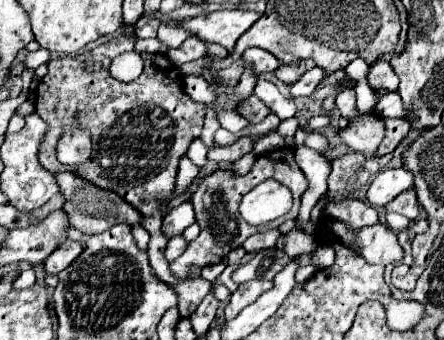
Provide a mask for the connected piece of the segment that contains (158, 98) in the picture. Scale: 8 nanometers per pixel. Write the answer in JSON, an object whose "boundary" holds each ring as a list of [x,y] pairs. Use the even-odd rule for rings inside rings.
{"boundary":[[[122,34],[122,36],[112,38],[110,42],[94,48],[86,56],[80,56],[80,58],[78,56],[60,56],[60,58],[48,62],[48,74],[38,82],[36,96],[34,96],[36,112],[50,124],[50,132],[46,132],[46,140],[42,142],[42,148],[40,148],[40,164],[52,174],[74,172],[74,174],[92,182],[98,188],[116,192],[118,196],[122,196],[126,202],[134,204],[134,208],[138,208],[142,212],[142,216],[144,216],[142,226],[150,234],[148,258],[150,258],[150,264],[154,268],[154,274],[158,278],[166,280],[166,284],[172,286],[178,292],[178,296],[180,296],[180,300],[178,300],[180,316],[188,318],[196,310],[196,306],[202,302],[202,298],[208,294],[210,282],[204,280],[204,278],[184,282],[184,280],[178,280],[170,272],[170,266],[168,266],[166,258],[162,256],[168,240],[162,236],[160,224],[162,224],[162,208],[170,202],[170,198],[176,190],[178,160],[188,150],[190,142],[200,136],[200,130],[202,130],[202,124],[204,124],[204,106],[194,102],[184,92],[182,82],[178,82],[178,66],[174,68],[174,64],[170,64],[170,60],[164,54],[142,54],[144,72],[142,72],[140,78],[136,78],[132,82],[120,82],[120,80],[112,78],[110,76],[110,62],[118,54],[132,52],[132,50],[134,50],[134,36],[132,34]],[[68,128],[86,128],[92,136],[94,150],[92,150],[90,160],[84,166],[68,168],[68,166],[60,164],[58,158],[56,158],[56,142],[60,140],[64,130],[68,130]]]}

